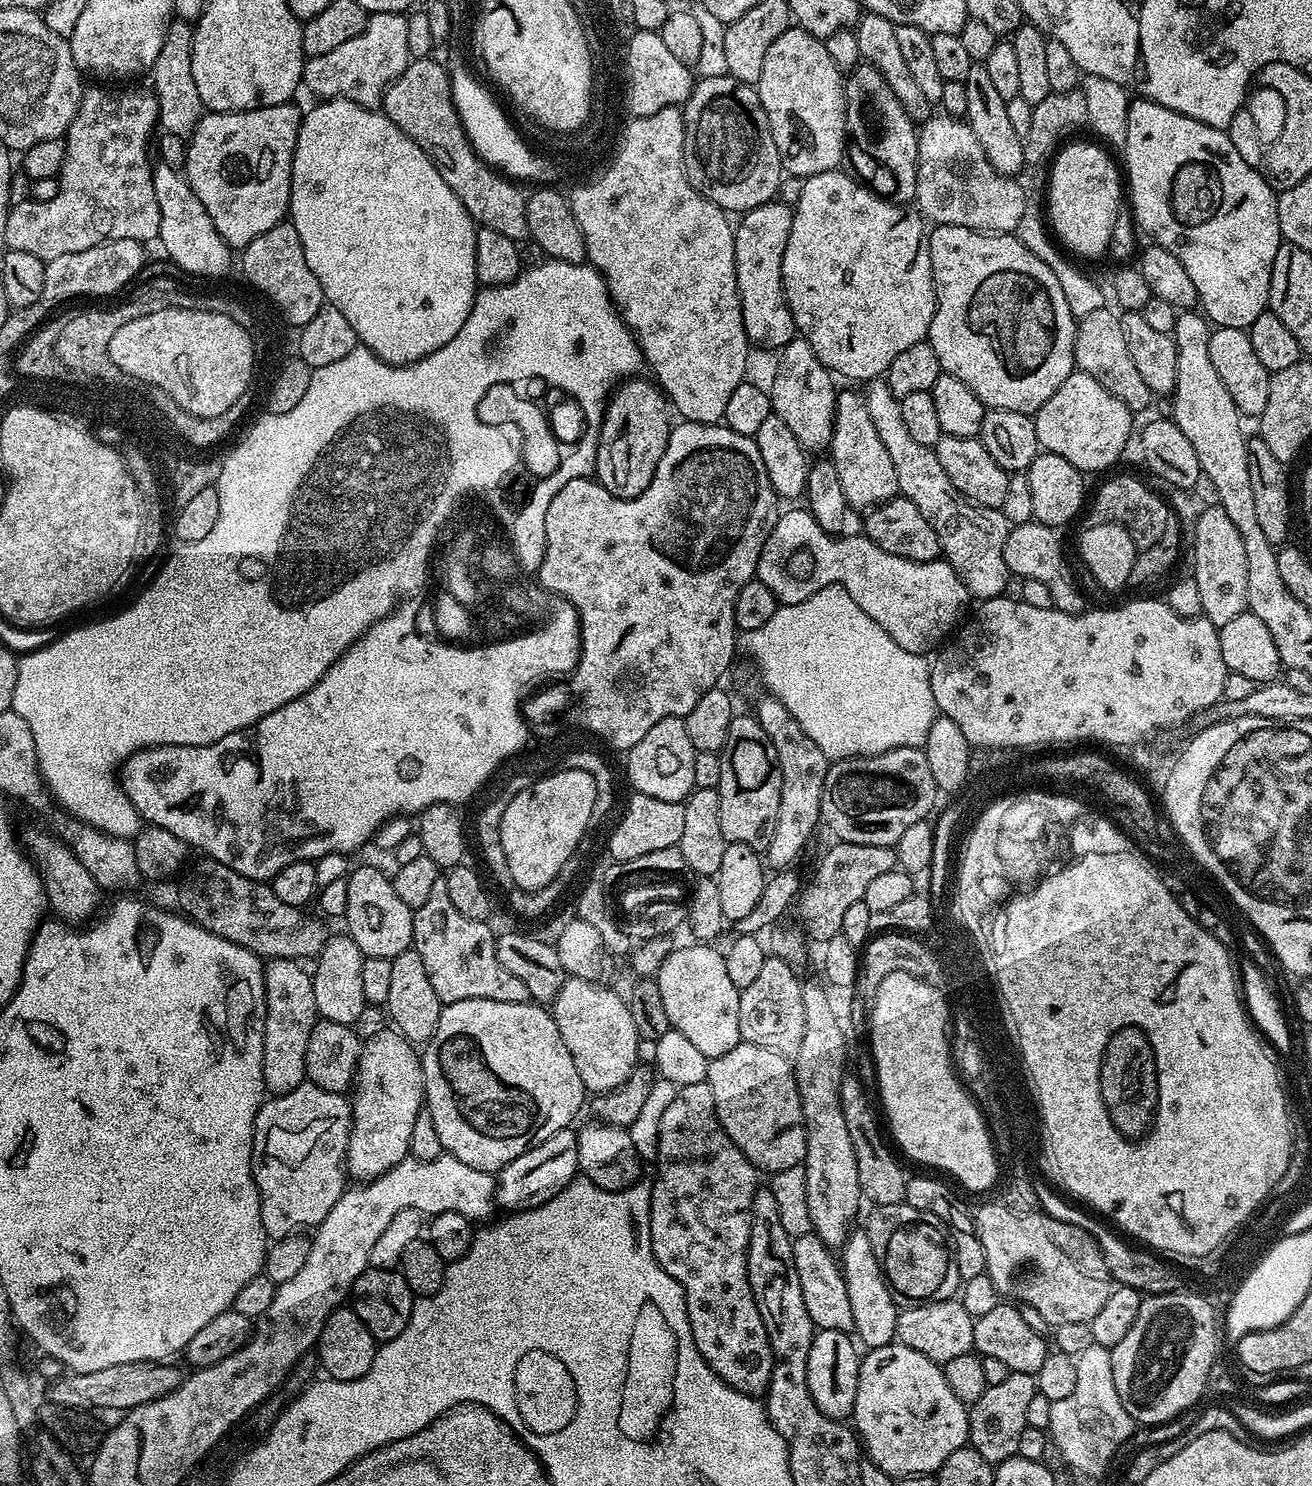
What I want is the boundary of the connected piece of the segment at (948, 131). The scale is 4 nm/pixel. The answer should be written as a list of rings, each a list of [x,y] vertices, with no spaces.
[[[929,115],[916,138],[918,178],[914,204],[921,217],[933,225],[966,226],[975,232],[1015,233],[1029,199],[1019,179],[1001,176],[990,166],[986,150],[982,150],[967,122],[955,116],[939,115]]]

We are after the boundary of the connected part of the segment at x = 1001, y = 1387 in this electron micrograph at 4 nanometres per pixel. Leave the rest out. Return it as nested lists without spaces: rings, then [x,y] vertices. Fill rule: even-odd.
[[[1008,1372],[1000,1381],[989,1383],[987,1390],[968,1408],[968,1444],[989,1466],[995,1466],[1016,1455],[1022,1430],[1028,1427],[1026,1409],[1037,1396],[1036,1377],[1030,1372]]]

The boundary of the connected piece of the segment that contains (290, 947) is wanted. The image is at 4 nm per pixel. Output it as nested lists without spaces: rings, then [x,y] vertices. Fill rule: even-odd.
[[[200,858],[200,861],[188,873],[186,872],[179,877],[181,878],[180,889],[176,892],[177,898],[180,899],[179,911],[195,924],[200,924],[206,930],[250,950],[256,956],[261,958],[304,958],[300,956],[316,958],[330,937],[329,930],[324,929],[323,919],[320,921],[312,916],[303,916],[305,913],[301,909],[286,906],[286,902],[280,901],[278,894],[274,894],[271,883],[251,880],[238,874],[238,870],[230,866],[222,866],[222,862],[207,858]]]

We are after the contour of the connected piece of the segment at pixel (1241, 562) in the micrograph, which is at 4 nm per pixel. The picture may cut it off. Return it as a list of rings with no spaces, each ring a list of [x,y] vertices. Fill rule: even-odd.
[[[1208,506],[1196,520],[1196,533],[1192,536],[1191,579],[1198,582],[1202,597],[1202,614],[1214,625],[1238,618],[1248,607],[1246,598],[1246,549],[1242,547],[1242,534],[1230,522],[1226,510]]]

